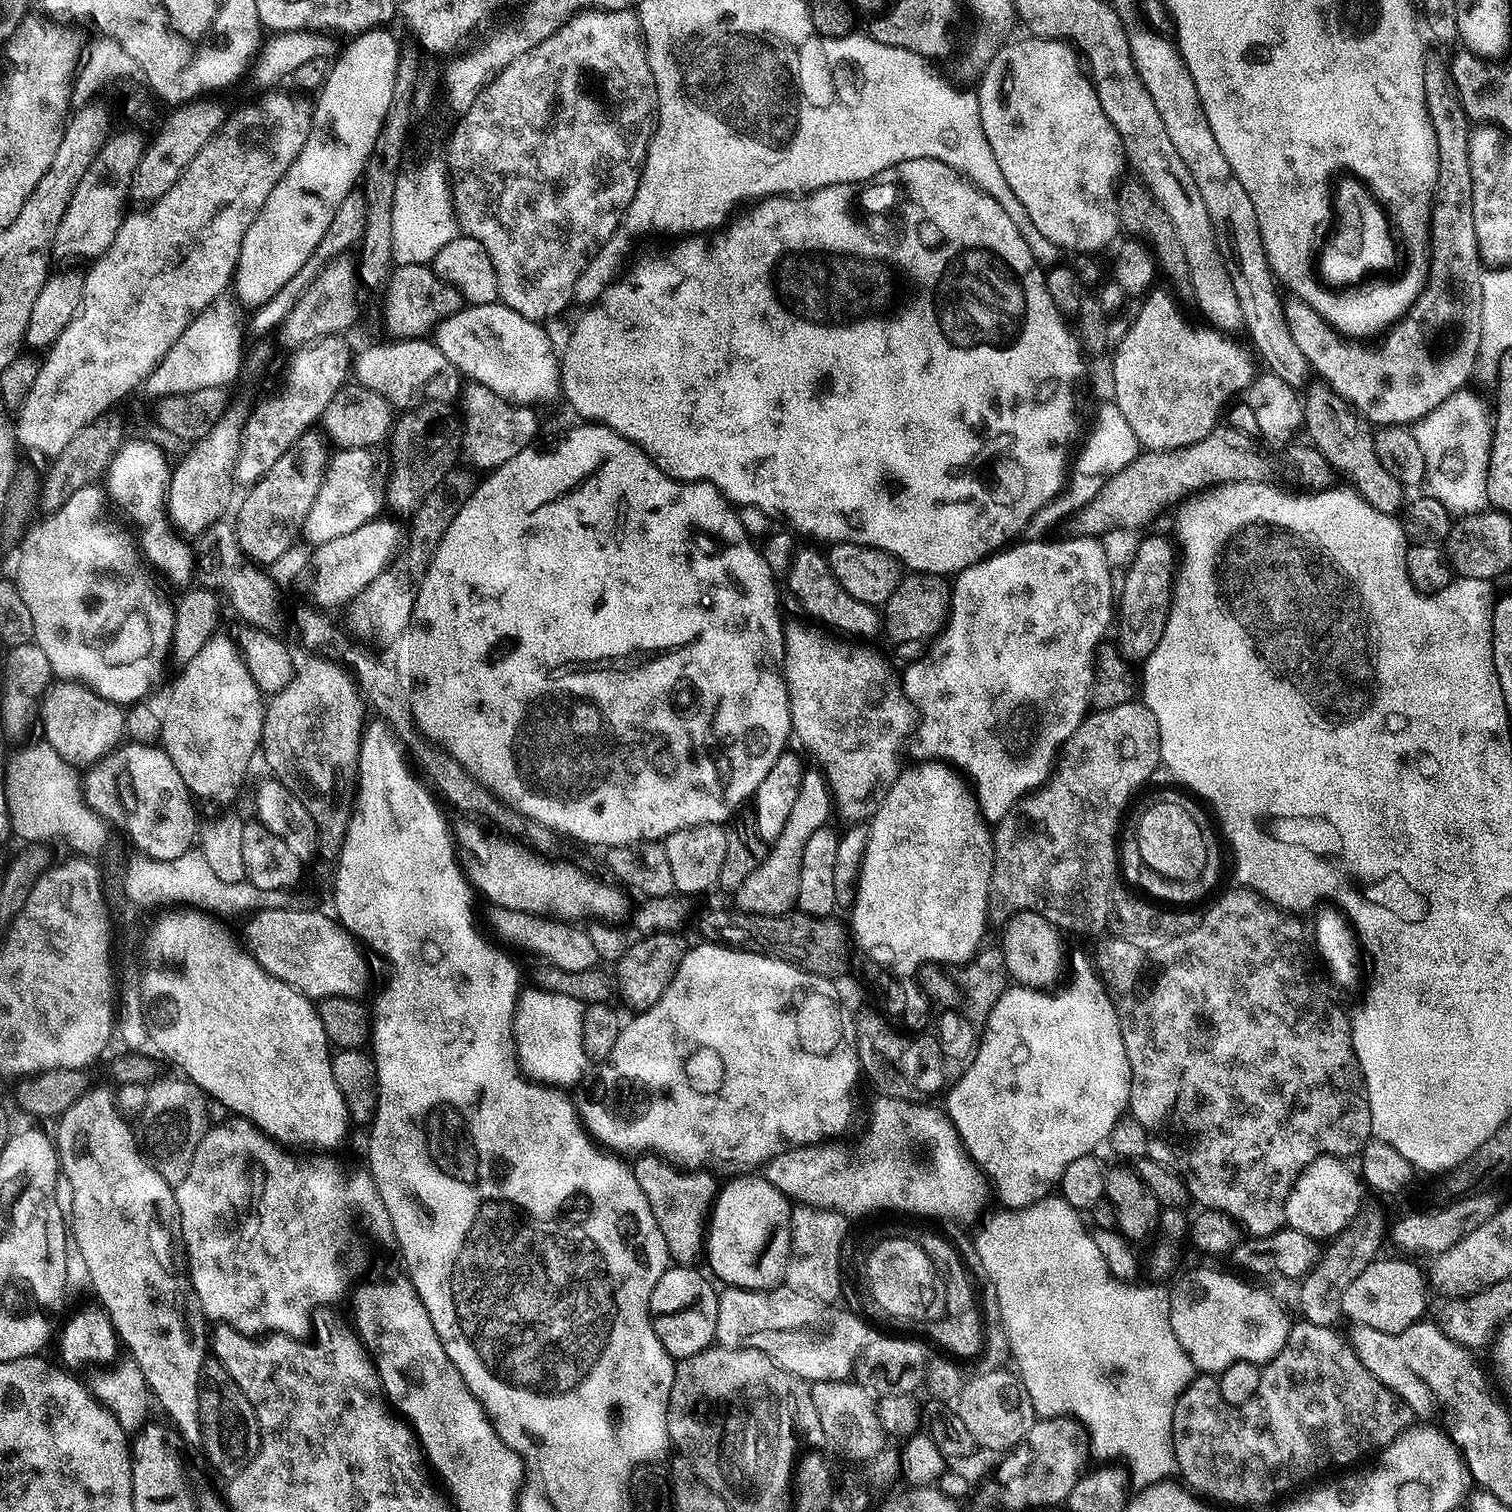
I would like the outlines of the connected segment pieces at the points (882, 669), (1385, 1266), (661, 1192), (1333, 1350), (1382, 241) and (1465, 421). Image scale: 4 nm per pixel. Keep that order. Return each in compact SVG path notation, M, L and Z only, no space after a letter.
M788 624L784 630L784 680L788 684L788 701L790 702L790 714L792 715L792 731L795 739L800 739L810 751L816 755L817 760L822 764L824 777L828 782L829 789L834 795L838 812L848 819L848 822L867 821L876 812L876 808L886 798L890 786L902 771L900 764L900 747L904 744L904 739L909 739L914 728L914 709L908 697L904 695L901 681L892 677L892 672L888 669L886 661L878 658L870 652L862 652L856 648L836 648L833 652L828 652L828 644L822 637L798 624Z
M1396 1258L1400 1260L1375 1259L1372 1264L1366 1266L1366 1270L1354 1279L1347 1287L1345 1294L1342 1295L1341 1310L1343 1315L1351 1321L1352 1324L1361 1324L1362 1326L1371 1326L1374 1330L1382 1330L1386 1334L1398 1335L1404 1332L1411 1324L1421 1323L1424 1307L1428 1304L1429 1285L1426 1283L1426 1276L1420 1273L1419 1263L1413 1262L1408 1258Z
M656 1154L637 1155L632 1164L634 1178L638 1178L638 1186L642 1186L642 1194L646 1194L650 1210L654 1210L654 1222L658 1222L662 1238L666 1238L669 1257L680 1266L695 1265L706 1248L706 1221L718 1191L718 1183L708 1172L711 1171L681 1170Z
M1305 1322L1293 1323L1286 1338L1286 1346L1273 1360L1269 1360L1267 1364L1263 1365L1258 1390L1254 1394L1254 1398L1250 1398L1250 1402L1245 1404L1226 1402L1226 1398L1222 1398L1219 1379L1212 1374L1197 1375L1188 1383L1187 1388L1182 1390L1182 1394L1176 1399L1176 1405L1172 1411L1172 1445L1176 1459L1176 1472L1178 1476L1181 1476L1179 1479L1197 1497L1203 1498L1205 1501L1217 1500L1220 1504L1233 1504L1236 1508L1256 1508L1259 1504L1270 1503L1271 1500L1277 1499L1276 1501L1279 1501L1289 1495L1287 1492L1291 1488L1296 1488L1299 1484L1309 1483L1308 1485L1311 1485L1313 1483L1311 1480L1315 1476L1320 1476L1323 1472L1330 1471L1331 1468L1345 1467L1344 1469L1347 1469L1349 1466L1359 1465L1356 1463L1363 1456L1368 1456L1371 1452L1373 1454L1379 1453L1389 1444L1393 1444L1403 1432L1407 1432L1409 1428L1413 1427L1414 1417L1411 1408L1407 1404L1400 1403L1385 1384L1378 1382L1378 1378L1374 1378L1374 1374L1370 1374L1370 1370L1366 1370L1366 1366L1362 1366L1362 1362L1356 1351L1353 1350L1351 1343L1345 1337L1343 1340L1336 1331L1335 1327L1326 1325L1312 1325Z
M1350 176L1341 180L1344 181L1337 183L1333 197L1334 231L1318 258L1321 277L1329 287L1351 287L1398 260L1390 222L1379 201L1359 180Z
M1463 388L1440 403L1430 415L1413 427L1422 458L1426 461L1425 495L1440 502L1449 512L1461 516L1485 511L1488 503L1489 450L1492 448L1492 420L1485 404Z

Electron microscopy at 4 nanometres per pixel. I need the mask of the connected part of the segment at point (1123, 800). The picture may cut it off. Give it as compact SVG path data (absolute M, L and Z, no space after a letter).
M1129 702L1113 708L1102 708L1089 711L1083 722L1074 730L1074 734L1065 743L1058 763L1049 776L1048 781L1035 792L1026 796L1011 812L1007 818L995 825L992 832L992 849L994 850L994 866L990 878L990 890L988 891L988 903L1003 914L1014 912L1037 912L1042 919L1065 933L1077 932L1080 936L1096 936L1100 931L1109 927L1112 919L1112 890L1116 880L1116 858L1118 862L1118 833L1122 828L1122 817L1129 807L1128 799L1132 792L1136 792L1156 772L1156 767L1161 767L1160 735L1158 734L1158 718L1148 709L1143 702Z

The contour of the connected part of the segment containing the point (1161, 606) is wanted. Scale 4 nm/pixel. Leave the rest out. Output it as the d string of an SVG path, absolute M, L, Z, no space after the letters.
M1148 536L1136 548L1132 561L1128 564L1128 573L1124 576L1124 585L1118 588L1118 628L1120 640L1118 647L1121 655L1129 661L1143 662L1158 646L1162 639L1162 630L1172 605L1172 589L1176 583L1178 571L1178 548L1164 536Z

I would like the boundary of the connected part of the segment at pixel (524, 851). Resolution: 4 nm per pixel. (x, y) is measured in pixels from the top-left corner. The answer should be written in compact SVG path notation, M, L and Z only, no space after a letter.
M496 836L469 838L468 852L472 861L469 864L467 861L466 874L473 887L502 907L500 909L529 914L540 914L549 909L568 922L579 921L579 916L616 922L619 916L629 915L630 903L615 883L603 884L576 864L555 864L552 860L544 860L548 858L529 850L523 843Z

